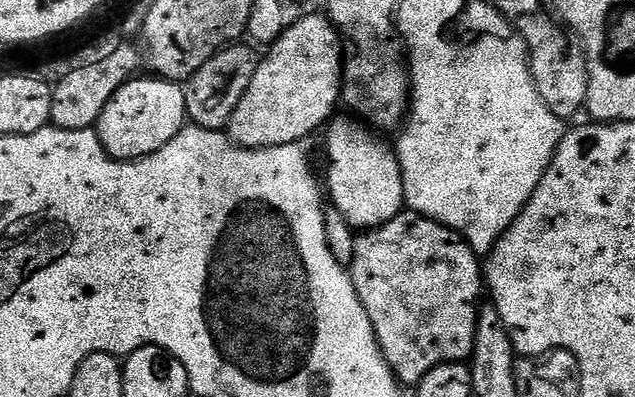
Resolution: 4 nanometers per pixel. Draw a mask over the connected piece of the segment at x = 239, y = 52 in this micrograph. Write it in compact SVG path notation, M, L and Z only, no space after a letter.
M234 43L219 49L212 59L208 59L208 63L204 63L204 67L200 67L200 71L196 71L185 82L186 116L202 129L225 130L244 91L248 91L248 83L252 83L252 75L256 75L259 54L254 54L248 46L242 44Z

